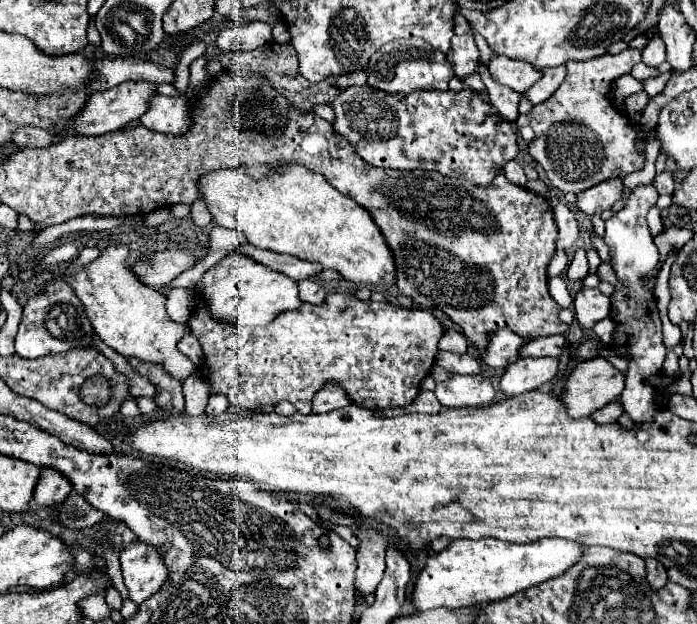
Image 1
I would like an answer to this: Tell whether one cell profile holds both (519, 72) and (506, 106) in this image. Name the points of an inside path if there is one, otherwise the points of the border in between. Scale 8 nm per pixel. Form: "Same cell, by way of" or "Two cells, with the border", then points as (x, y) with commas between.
Two cells, with the border (488, 67), (491, 77), (497, 83), (523, 95)

